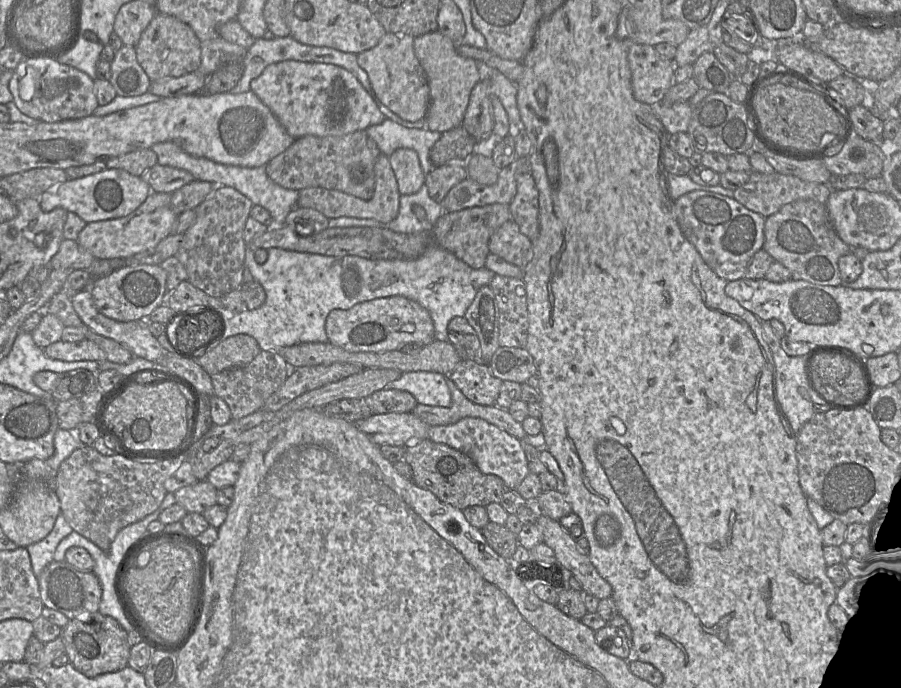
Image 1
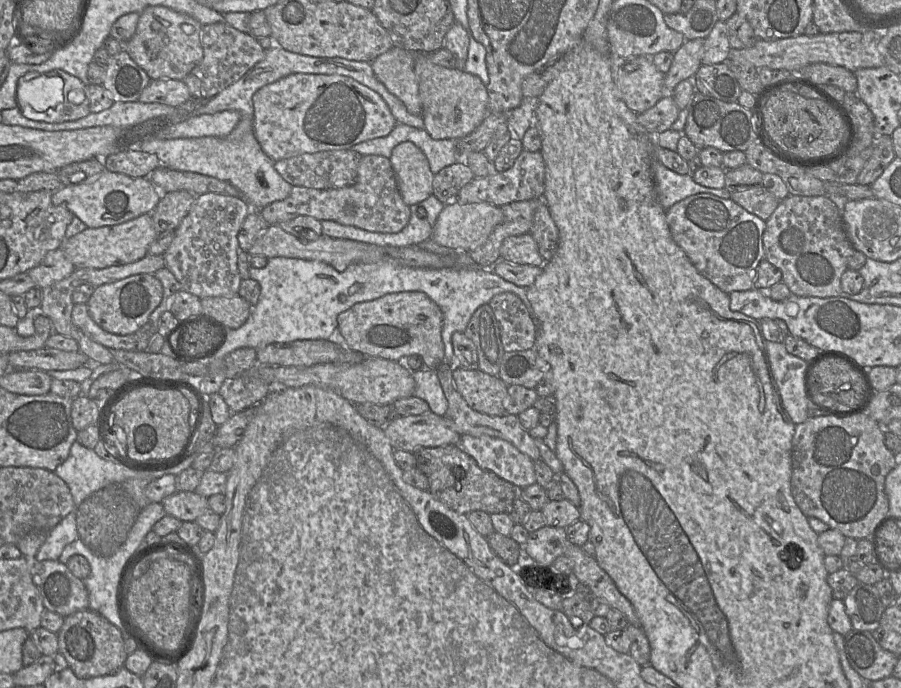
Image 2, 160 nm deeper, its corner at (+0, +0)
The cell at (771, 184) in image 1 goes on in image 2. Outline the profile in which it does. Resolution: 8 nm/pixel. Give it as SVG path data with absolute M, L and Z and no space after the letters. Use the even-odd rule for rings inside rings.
M761 184L731 193L731 200L764 221L770 218L781 202Z

